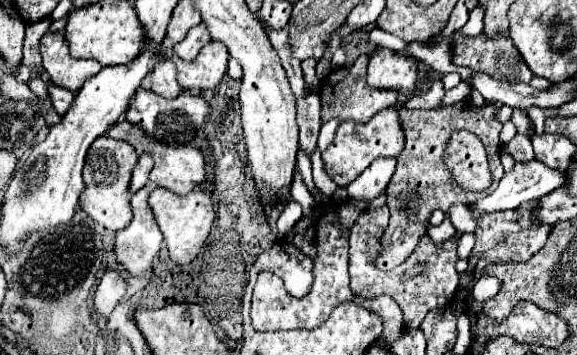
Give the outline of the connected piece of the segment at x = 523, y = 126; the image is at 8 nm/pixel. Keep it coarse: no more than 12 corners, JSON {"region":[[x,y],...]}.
{"region":[[513,110],[511,122],[517,132],[531,136],[535,132],[525,110]]}

